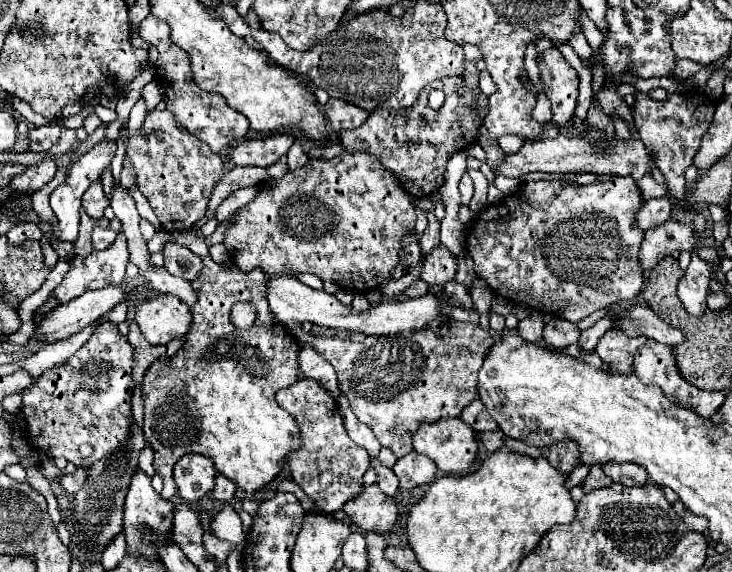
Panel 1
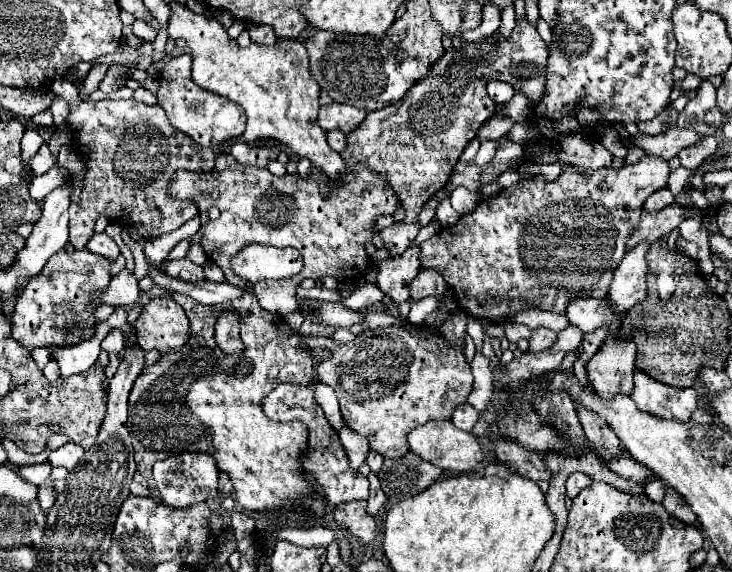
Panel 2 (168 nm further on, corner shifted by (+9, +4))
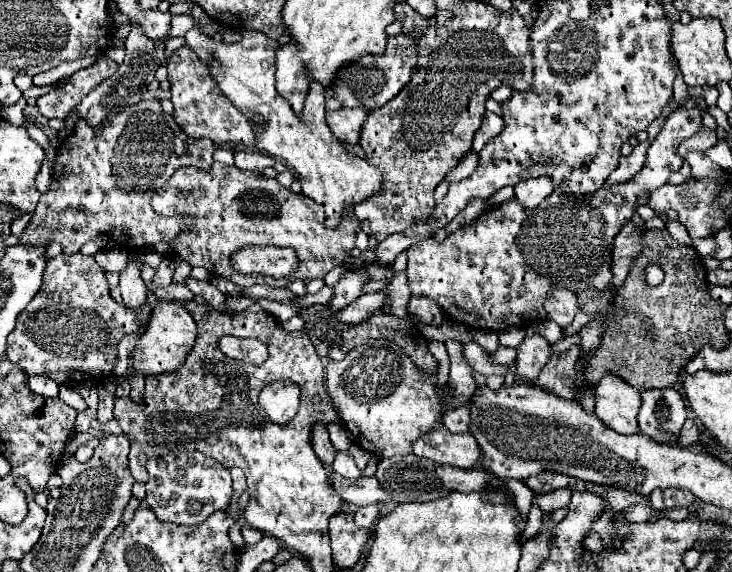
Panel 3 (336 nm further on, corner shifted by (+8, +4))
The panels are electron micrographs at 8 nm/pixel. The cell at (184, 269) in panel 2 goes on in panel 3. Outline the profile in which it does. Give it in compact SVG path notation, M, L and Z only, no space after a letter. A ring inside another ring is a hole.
M188 276L188 278L184 280L184 284L186 284L194 294L200 294L202 298L206 298L210 306L214 306L216 310L226 312L226 310L224 310L226 294L222 294L222 292L220 292L212 282L208 282L208 280L196 280L196 278Z

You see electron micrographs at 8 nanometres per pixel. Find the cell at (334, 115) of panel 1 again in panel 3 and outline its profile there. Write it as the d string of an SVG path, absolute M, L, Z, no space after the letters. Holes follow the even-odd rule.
M340 108L340 110L328 110L326 122L340 142L356 144L366 116L368 116L366 108Z

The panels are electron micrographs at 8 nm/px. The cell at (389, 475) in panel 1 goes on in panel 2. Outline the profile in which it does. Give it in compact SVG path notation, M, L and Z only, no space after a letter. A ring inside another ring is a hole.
M369 474L369 482L371 482L371 494L369 494L369 500L367 500L367 512L371 516L375 516L379 512L379 508L385 504L385 494L383 494L375 474Z

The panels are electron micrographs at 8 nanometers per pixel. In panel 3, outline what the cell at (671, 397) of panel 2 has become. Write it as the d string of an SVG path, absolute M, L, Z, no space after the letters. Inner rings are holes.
M646 390L642 392L638 424L640 430L654 440L672 444L684 426L686 412L688 406L678 390Z

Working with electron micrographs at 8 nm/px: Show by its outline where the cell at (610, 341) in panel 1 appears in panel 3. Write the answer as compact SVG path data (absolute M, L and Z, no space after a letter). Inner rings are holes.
M606 372L596 384L596 416L620 434L638 432L636 414L640 402L640 392L614 372Z

